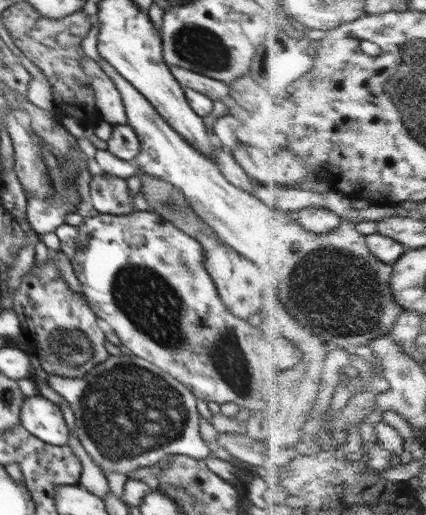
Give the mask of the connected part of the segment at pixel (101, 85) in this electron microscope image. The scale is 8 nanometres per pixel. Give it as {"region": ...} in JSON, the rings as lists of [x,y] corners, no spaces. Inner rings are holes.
{"region":[[[85,52],[82,53],[82,59],[80,59],[80,67],[88,76],[95,93],[95,106],[99,109],[103,120],[112,125],[126,125],[125,106],[112,78]]]}

